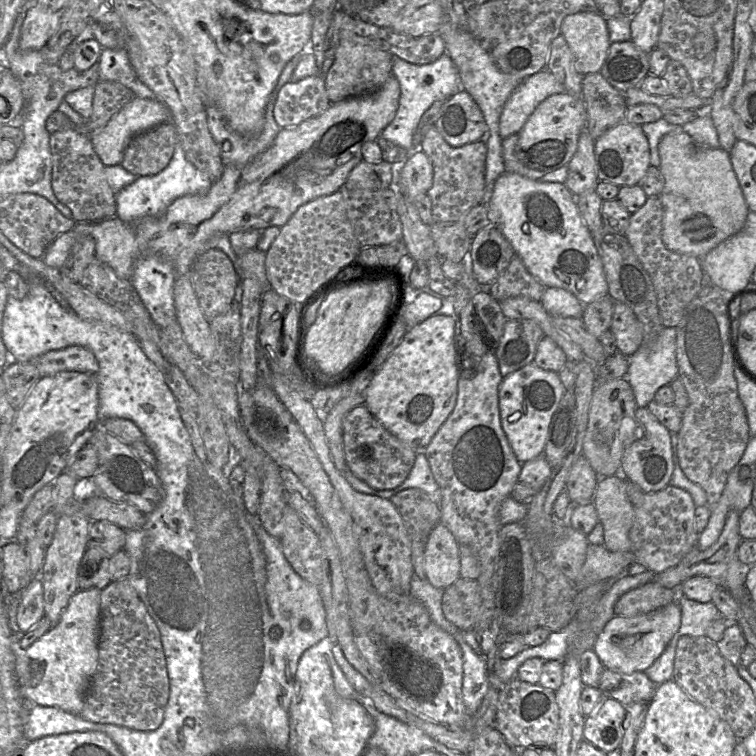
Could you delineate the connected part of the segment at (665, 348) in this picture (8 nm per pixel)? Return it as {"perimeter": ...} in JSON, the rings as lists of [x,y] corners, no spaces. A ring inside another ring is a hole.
{"perimeter":[[[664,327],[651,341],[642,341],[638,350],[629,357],[626,380],[632,388],[637,407],[646,407],[654,398],[655,392],[669,385],[678,375],[676,363],[676,328]]]}

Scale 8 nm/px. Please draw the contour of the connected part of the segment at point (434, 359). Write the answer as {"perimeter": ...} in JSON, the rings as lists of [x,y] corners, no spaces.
{"perimeter":[[[434,314],[410,328],[379,371],[372,378],[364,405],[393,435],[424,453],[425,447],[448,418],[457,398],[458,366],[455,348],[455,318]]]}

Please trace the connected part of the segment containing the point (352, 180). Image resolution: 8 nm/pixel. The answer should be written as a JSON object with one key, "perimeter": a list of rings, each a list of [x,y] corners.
{"perimeter":[[[362,160],[350,172],[345,187],[376,191],[389,188],[391,181],[391,163],[381,161],[372,164]]]}

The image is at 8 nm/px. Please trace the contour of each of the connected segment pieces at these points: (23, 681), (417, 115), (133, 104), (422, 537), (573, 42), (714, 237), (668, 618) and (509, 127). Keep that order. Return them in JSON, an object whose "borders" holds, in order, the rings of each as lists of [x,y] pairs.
{"borders":[[[[78,590],[51,629],[21,652],[15,674],[19,691],[29,704],[58,707],[79,715],[98,664],[101,590]]],[[[447,52],[433,63],[424,65],[415,65],[399,57],[394,57],[392,75],[400,84],[399,106],[395,118],[383,129],[380,138],[406,149],[411,156],[416,151],[422,151],[421,147],[413,147],[413,137],[421,117],[435,101],[447,100],[463,90],[461,80],[459,72]]],[[[134,97],[104,127],[93,132],[90,135],[90,140],[95,152],[105,166],[119,165],[123,160],[127,145],[135,135],[170,120],[170,110],[160,100]]],[[[414,488],[395,494],[390,501],[401,517],[411,542],[414,576],[426,579],[423,554],[431,530],[440,522],[440,508],[426,493]]],[[[591,12],[570,14],[562,21],[561,34],[579,73],[586,75],[601,70],[611,44],[606,17]]],[[[678,127],[661,139],[659,156],[659,168],[663,176],[660,194],[664,209],[662,240],[671,251],[702,259],[722,241],[740,232],[750,212],[733,170],[730,152],[700,145]]],[[[677,602],[647,614],[631,617],[613,616],[598,635],[593,650],[607,669],[624,674],[644,672],[664,652],[678,631],[680,623],[681,611]]],[[[548,69],[525,78],[504,105],[499,122],[501,138],[518,134],[543,100],[564,92],[564,85]]]]}

